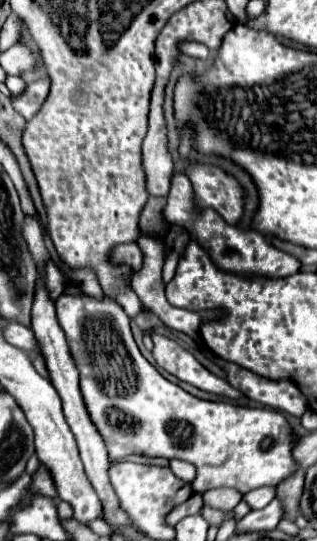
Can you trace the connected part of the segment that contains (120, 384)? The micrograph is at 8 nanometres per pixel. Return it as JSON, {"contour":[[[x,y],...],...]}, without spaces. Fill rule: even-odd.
{"contour":[[[63,293],[57,301],[57,321],[65,331],[69,353],[79,369],[81,377],[81,395],[87,407],[91,421],[101,433],[109,457],[121,459],[125,455],[145,455],[145,457],[165,457],[165,459],[181,459],[189,461],[197,467],[197,477],[193,491],[205,493],[217,487],[233,487],[237,491],[251,491],[257,487],[273,485],[277,487],[285,477],[295,471],[295,461],[291,455],[291,437],[293,431],[287,419],[269,409],[261,407],[239,407],[230,401],[209,401],[193,397],[183,391],[179,385],[167,381],[137,349],[130,327],[130,318],[123,313],[121,305],[103,295],[103,299],[95,299],[89,295],[69,295]],[[121,341],[125,345],[127,355],[121,359]]]}

